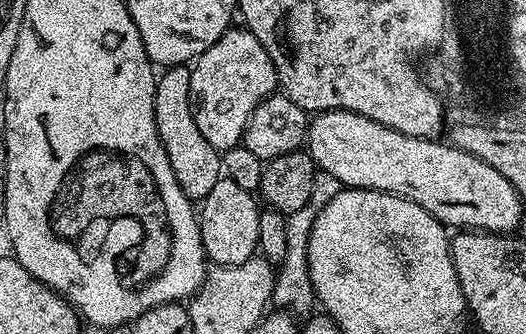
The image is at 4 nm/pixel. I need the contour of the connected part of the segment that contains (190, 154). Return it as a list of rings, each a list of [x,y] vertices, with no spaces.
[[[183,65],[180,67],[167,67],[157,76],[156,97],[154,98],[154,108],[156,109],[156,129],[160,133],[160,141],[168,153],[168,161],[172,165],[172,173],[176,173],[176,181],[180,189],[184,189],[186,196],[191,201],[201,201],[208,193],[212,193],[212,185],[223,178],[222,155],[213,147],[208,145],[208,140],[200,133],[199,126],[196,125],[194,107],[190,103],[190,67]]]

